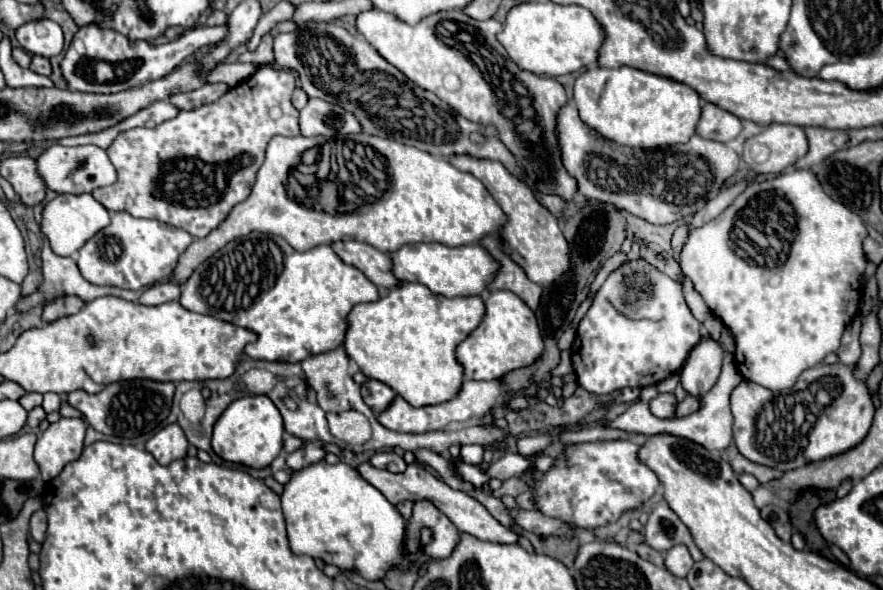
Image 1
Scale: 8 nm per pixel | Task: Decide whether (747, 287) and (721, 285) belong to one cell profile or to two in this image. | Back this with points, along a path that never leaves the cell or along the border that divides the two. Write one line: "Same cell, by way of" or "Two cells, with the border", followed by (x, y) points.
Same cell, by way of (734, 287)

